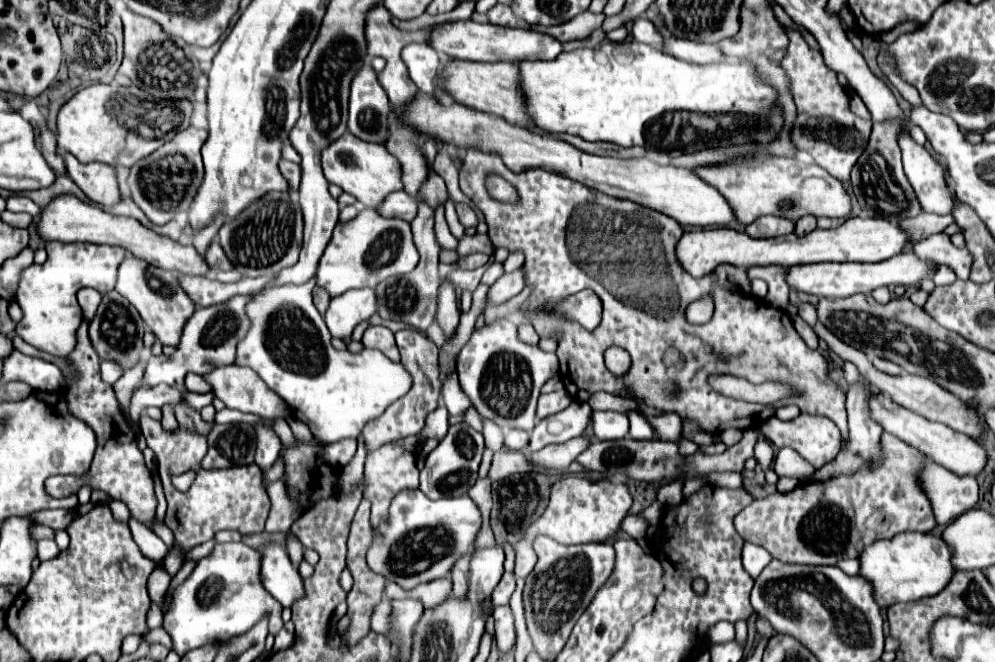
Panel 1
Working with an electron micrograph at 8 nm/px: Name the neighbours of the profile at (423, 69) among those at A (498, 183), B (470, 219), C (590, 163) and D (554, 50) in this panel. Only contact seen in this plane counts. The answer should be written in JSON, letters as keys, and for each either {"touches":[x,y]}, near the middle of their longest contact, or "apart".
{"A":"apart","B":"apart","C":{"touches":[425,93]},"D":{"touches":[434,48]}}

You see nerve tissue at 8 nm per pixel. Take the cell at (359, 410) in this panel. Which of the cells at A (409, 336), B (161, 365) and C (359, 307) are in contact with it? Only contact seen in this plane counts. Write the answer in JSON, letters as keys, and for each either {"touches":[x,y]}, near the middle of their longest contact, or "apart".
{"A":{"touches":[394,400]},"B":{"touches":[246,330]},"C":{"touches":[326,325]}}

